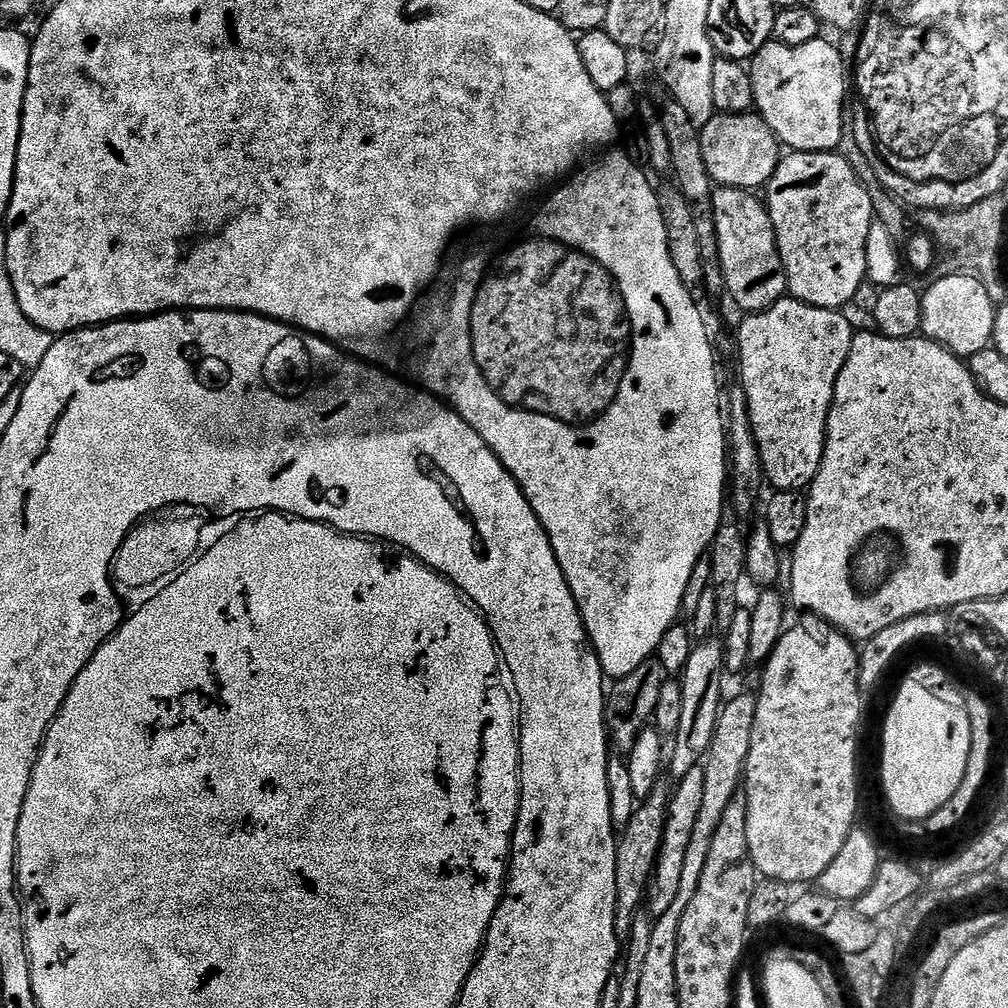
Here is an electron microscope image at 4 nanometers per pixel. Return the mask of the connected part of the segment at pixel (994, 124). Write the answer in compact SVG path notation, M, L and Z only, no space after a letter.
M982 114L978 118L970 118L966 122L958 122L958 126L950 126L943 134L938 134L936 142L924 152L922 162L904 162L900 158L888 156L896 168L904 168L908 176L948 176L948 180L960 180L960 176L968 176L971 180L980 178L1002 143L1000 124L993 114Z

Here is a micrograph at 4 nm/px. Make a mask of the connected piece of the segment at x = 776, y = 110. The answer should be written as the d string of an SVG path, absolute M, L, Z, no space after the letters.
M817 38L806 42L802 46L786 46L785 44L778 44L769 42L764 45L764 49L757 52L750 64L750 71L752 74L752 85L754 86L754 98L756 99L754 108L758 115L766 122L766 126L770 126L770 130L774 130L774 134L778 137L781 145L785 149L793 152L832 152L839 146L839 139L842 138L843 114L846 107L844 95L848 92L848 84L850 88L850 80L844 77L846 65L840 57L839 47L835 43L827 44L824 38Z

